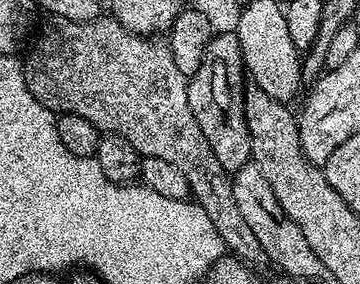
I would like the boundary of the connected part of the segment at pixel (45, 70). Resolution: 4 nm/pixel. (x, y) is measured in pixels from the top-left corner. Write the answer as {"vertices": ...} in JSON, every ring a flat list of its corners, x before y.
{"vertices":[[53,16,45,20,42,31,38,30,33,39,34,47,22,62,28,92,55,115,84,116,98,131,124,136,142,158,160,156,160,160,176,164,190,179,193,201,208,212,223,247,247,266,267,265,260,240,236,208,231,175,223,171,204,132,200,132,200,124,196,124,188,104,188,76,176,68,169,45,132,32,113,16,87,22]]}

